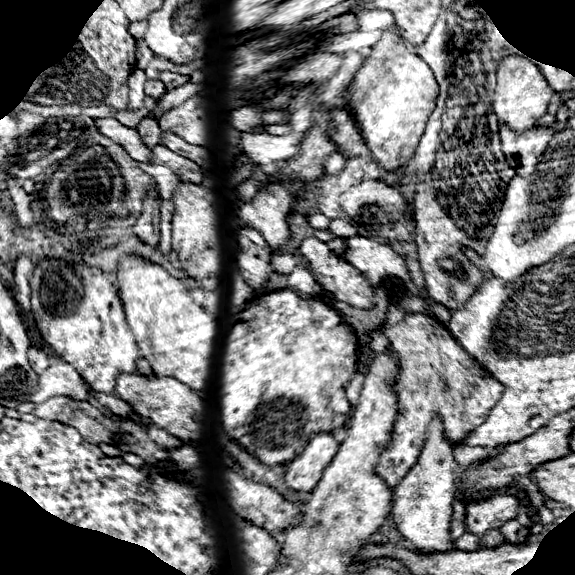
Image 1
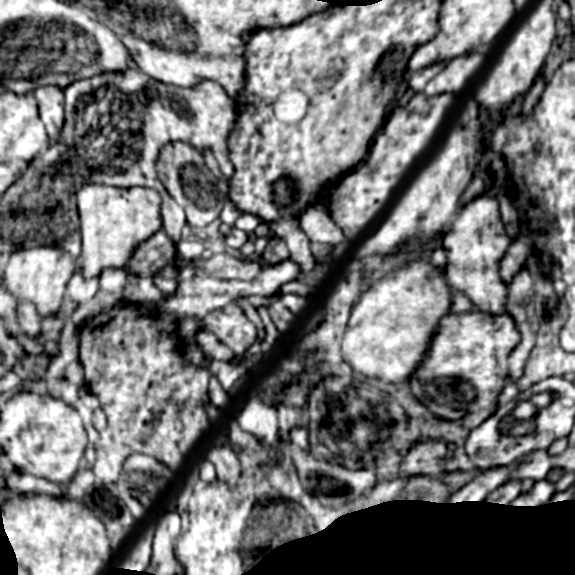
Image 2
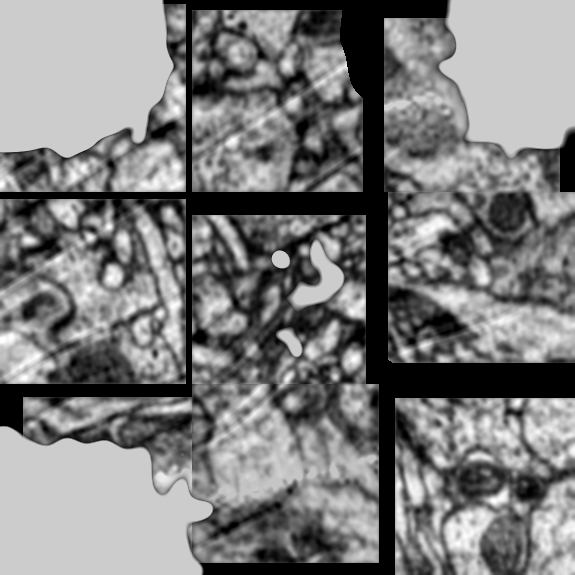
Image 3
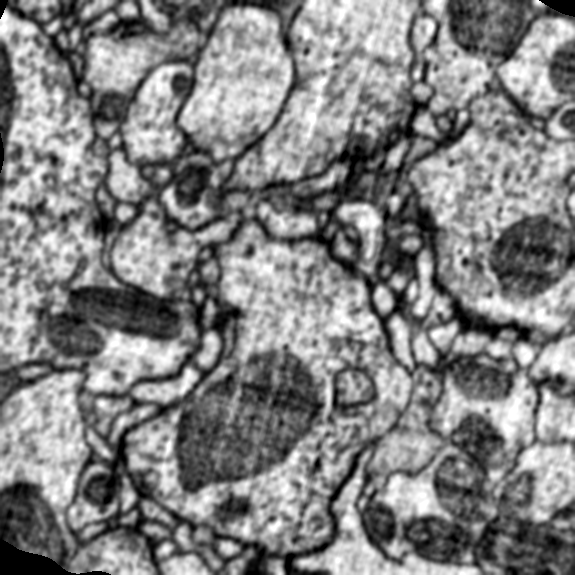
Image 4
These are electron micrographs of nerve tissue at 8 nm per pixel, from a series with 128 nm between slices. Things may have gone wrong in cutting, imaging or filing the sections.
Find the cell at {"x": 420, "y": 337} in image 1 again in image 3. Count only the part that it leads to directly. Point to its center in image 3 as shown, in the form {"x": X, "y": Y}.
{"x": 404, "y": 59}

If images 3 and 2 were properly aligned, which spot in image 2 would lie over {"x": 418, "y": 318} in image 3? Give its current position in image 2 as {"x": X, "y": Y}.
{"x": 544, "y": 480}

